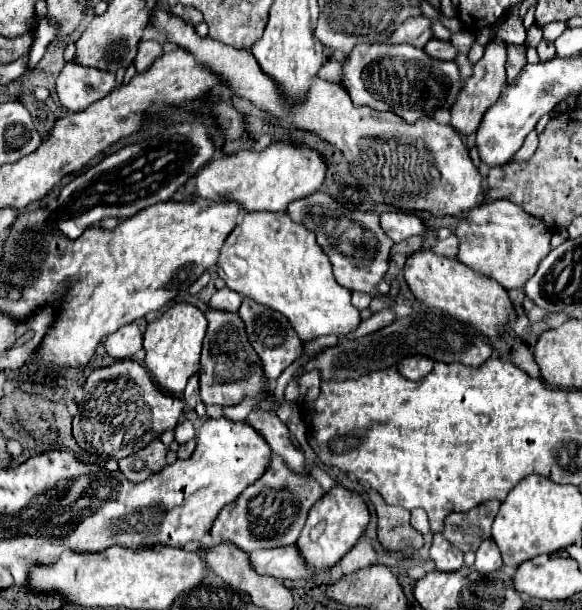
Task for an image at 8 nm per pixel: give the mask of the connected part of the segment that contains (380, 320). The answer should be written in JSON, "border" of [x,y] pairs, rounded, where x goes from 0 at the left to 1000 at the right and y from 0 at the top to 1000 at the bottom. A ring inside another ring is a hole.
{"border":[[[677,505],[653,508],[653,511],[646,511],[643,518],[636,518],[632,525],[619,528],[615,541],[608,541],[605,548],[598,548],[598,551],[595,551],[595,557],[619,554],[619,551],[629,551],[629,548],[636,548],[636,544],[646,544],[649,538],[656,538],[656,534],[667,534],[667,531],[670,531],[677,521],[680,521],[680,511],[677,511]]]}

